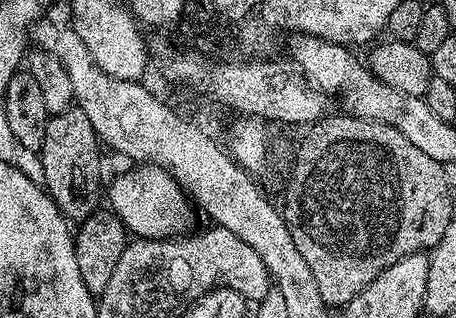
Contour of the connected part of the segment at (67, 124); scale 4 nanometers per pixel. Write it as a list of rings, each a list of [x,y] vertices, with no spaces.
[[[72,106],[68,111],[62,112],[59,116],[51,116],[46,124],[44,134],[44,146],[41,150],[41,169],[44,170],[42,185],[49,196],[56,202],[57,208],[63,217],[74,224],[87,220],[99,209],[99,200],[102,200],[102,188],[100,192],[100,180],[102,178],[102,156],[98,153],[100,141],[96,130],[92,128],[92,122],[83,110]]]

